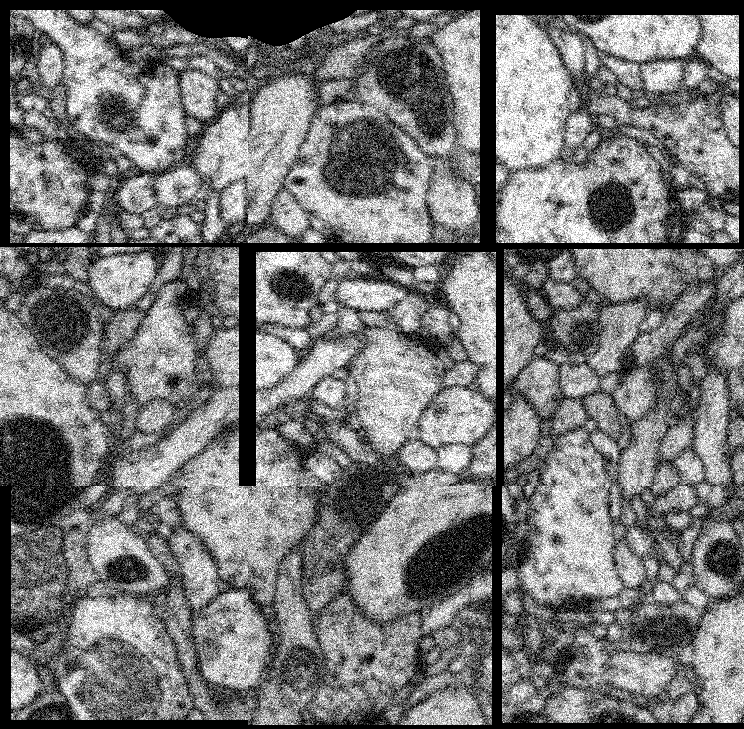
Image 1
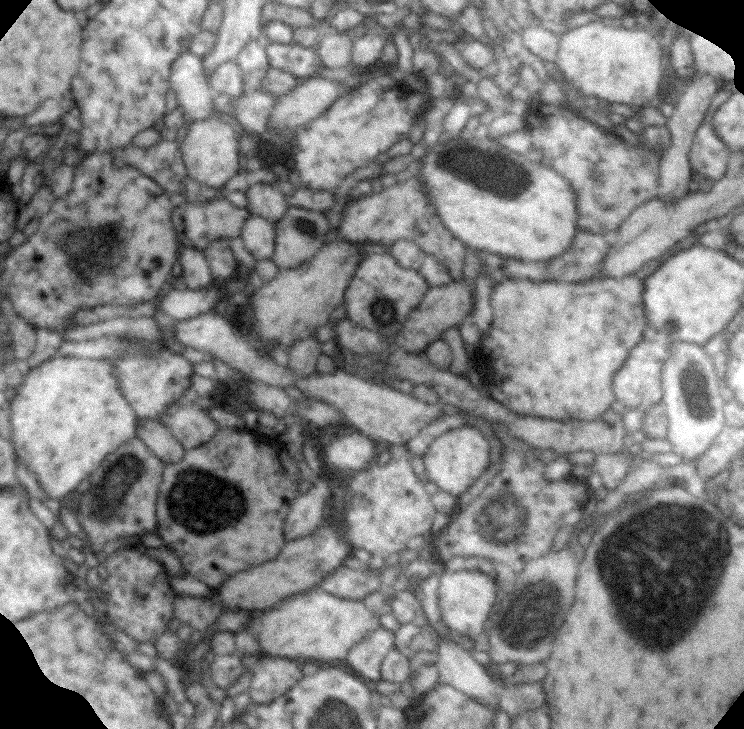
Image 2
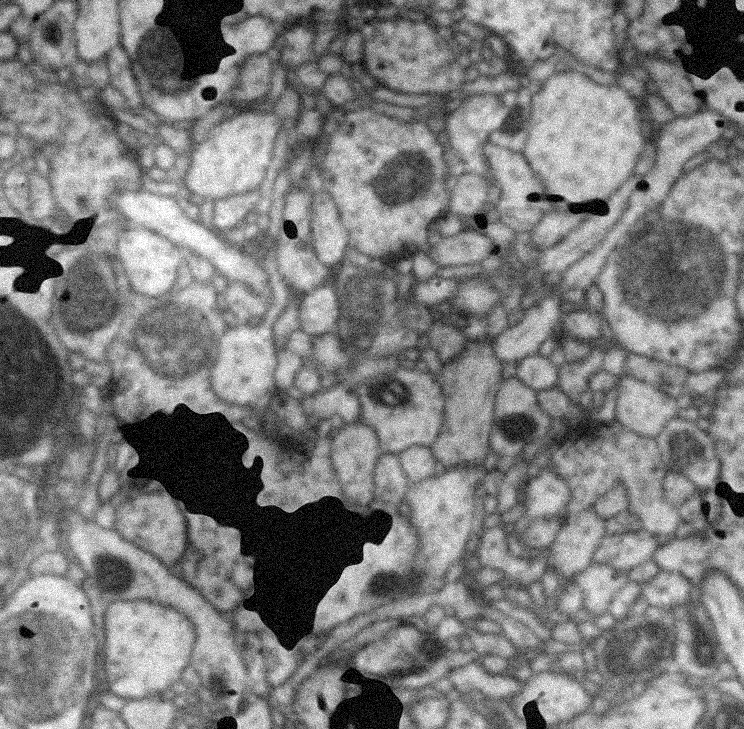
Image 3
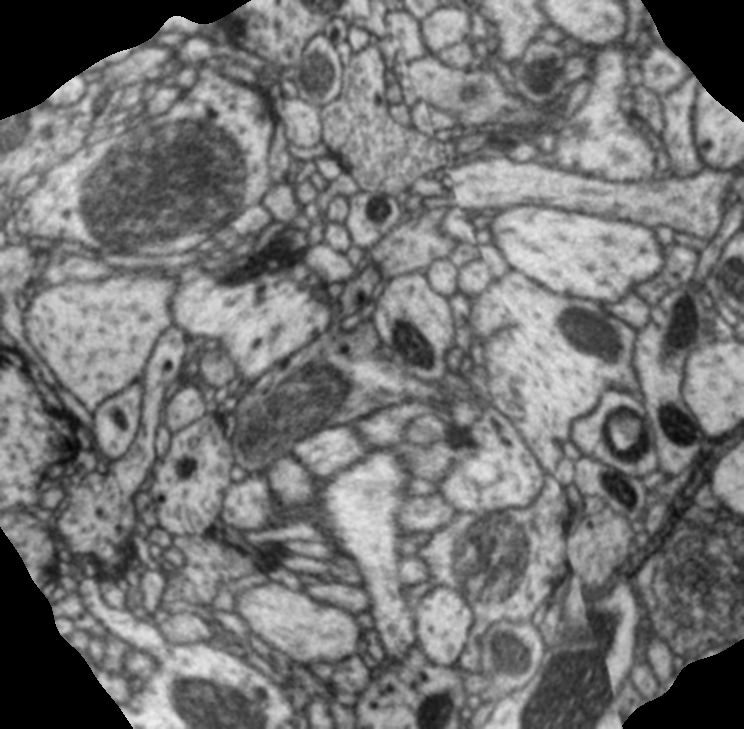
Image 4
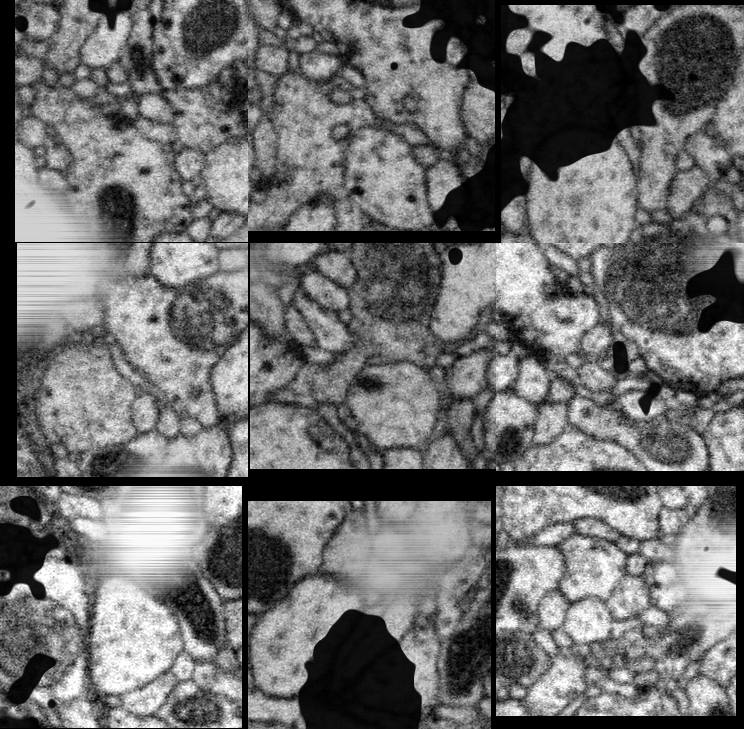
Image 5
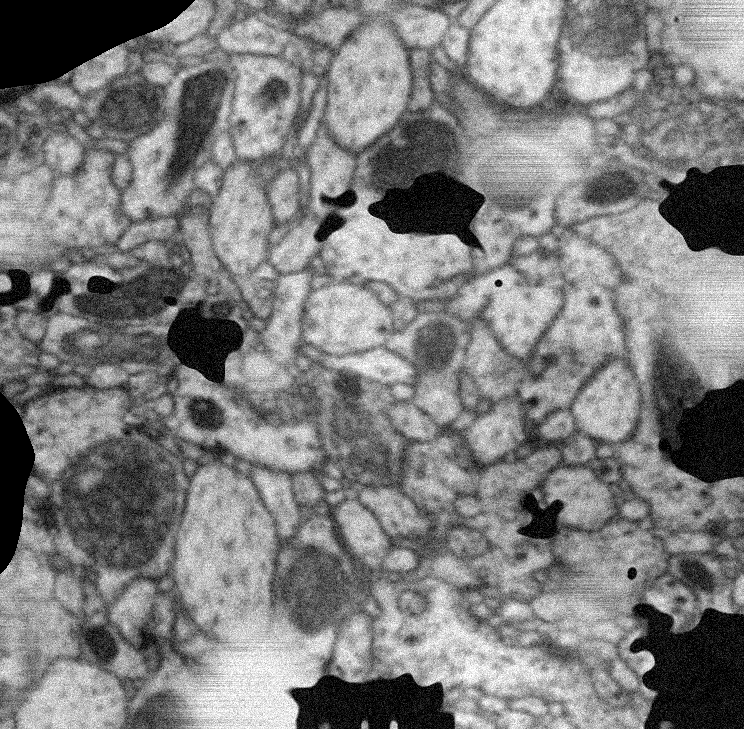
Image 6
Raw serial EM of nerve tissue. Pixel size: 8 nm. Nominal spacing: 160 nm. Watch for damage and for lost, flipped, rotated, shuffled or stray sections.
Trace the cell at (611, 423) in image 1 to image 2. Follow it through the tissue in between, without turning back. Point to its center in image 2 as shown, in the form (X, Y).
(265, 199)

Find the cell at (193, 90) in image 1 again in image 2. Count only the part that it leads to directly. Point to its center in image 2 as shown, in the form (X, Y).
(272, 675)

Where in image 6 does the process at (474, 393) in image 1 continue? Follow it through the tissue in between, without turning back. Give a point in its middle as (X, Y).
(341, 318)

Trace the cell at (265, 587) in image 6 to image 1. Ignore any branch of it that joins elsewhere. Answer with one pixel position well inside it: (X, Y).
(514, 83)

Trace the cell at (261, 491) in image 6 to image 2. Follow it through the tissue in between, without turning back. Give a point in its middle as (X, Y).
(120, 500)

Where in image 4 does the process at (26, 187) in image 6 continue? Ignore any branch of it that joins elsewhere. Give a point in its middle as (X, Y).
(418, 1)

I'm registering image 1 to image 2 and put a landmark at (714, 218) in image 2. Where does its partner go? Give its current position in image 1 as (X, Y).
(261, 719)

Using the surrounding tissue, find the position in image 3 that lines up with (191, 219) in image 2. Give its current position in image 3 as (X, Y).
(610, 353)

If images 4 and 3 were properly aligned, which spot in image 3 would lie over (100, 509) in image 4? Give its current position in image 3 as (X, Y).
(418, 71)

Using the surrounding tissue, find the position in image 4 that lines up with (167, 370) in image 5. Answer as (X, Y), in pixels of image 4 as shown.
(546, 554)

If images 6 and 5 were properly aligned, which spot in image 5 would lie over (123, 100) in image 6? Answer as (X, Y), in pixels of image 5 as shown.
(535, 666)

